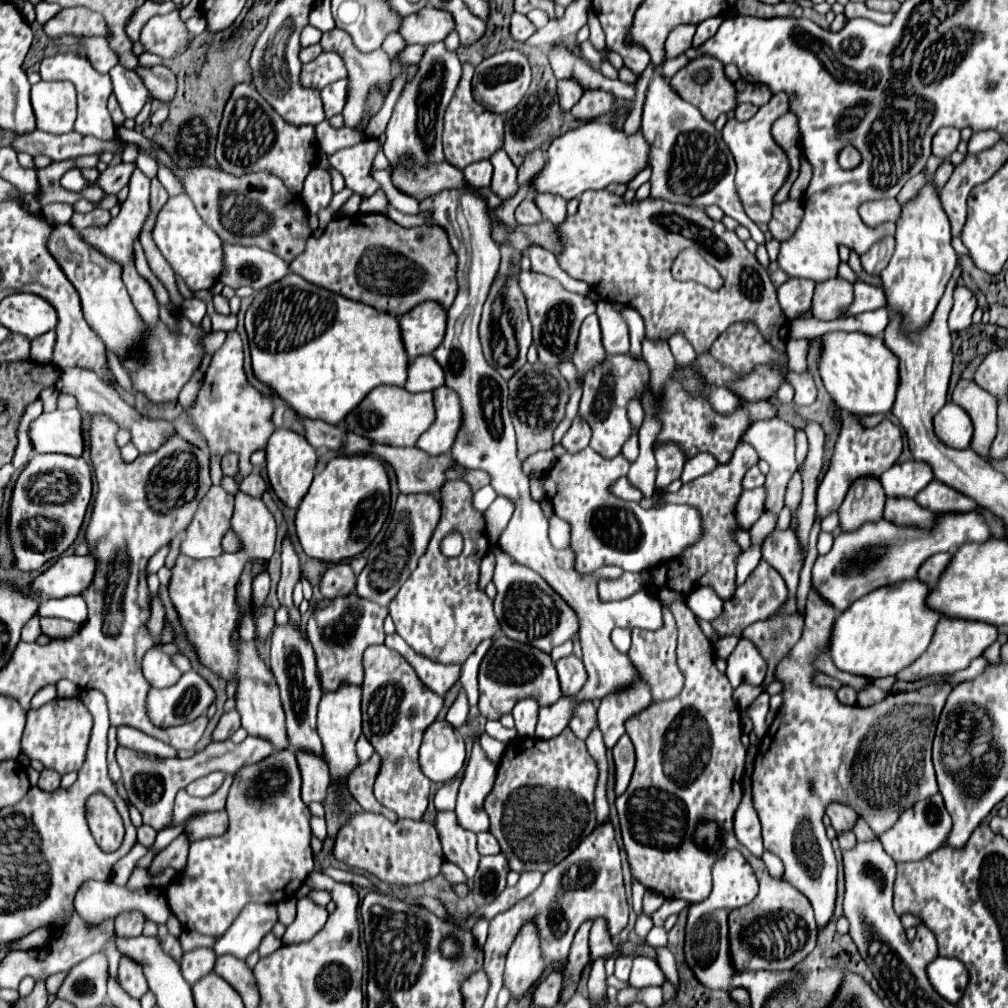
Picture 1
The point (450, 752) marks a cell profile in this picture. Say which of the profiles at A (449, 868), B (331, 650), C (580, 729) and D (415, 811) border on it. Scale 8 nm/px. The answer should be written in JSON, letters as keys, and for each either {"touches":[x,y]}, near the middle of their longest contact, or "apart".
{"A":"apart","B":"apart","C":"apart","D":{"touches":[418,754]}}

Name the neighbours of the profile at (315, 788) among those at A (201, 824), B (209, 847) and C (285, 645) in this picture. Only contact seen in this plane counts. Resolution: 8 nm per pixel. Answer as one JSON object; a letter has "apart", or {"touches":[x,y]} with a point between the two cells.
{"A":"apart","B":{"touches":[300,779]},"C":{"touches":[310,751]}}

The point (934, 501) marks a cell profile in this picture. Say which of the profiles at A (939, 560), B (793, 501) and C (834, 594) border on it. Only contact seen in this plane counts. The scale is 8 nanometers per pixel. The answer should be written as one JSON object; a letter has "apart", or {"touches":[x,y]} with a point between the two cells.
{"A":"apart","B":"apart","C":{"touches":[956,512]}}

